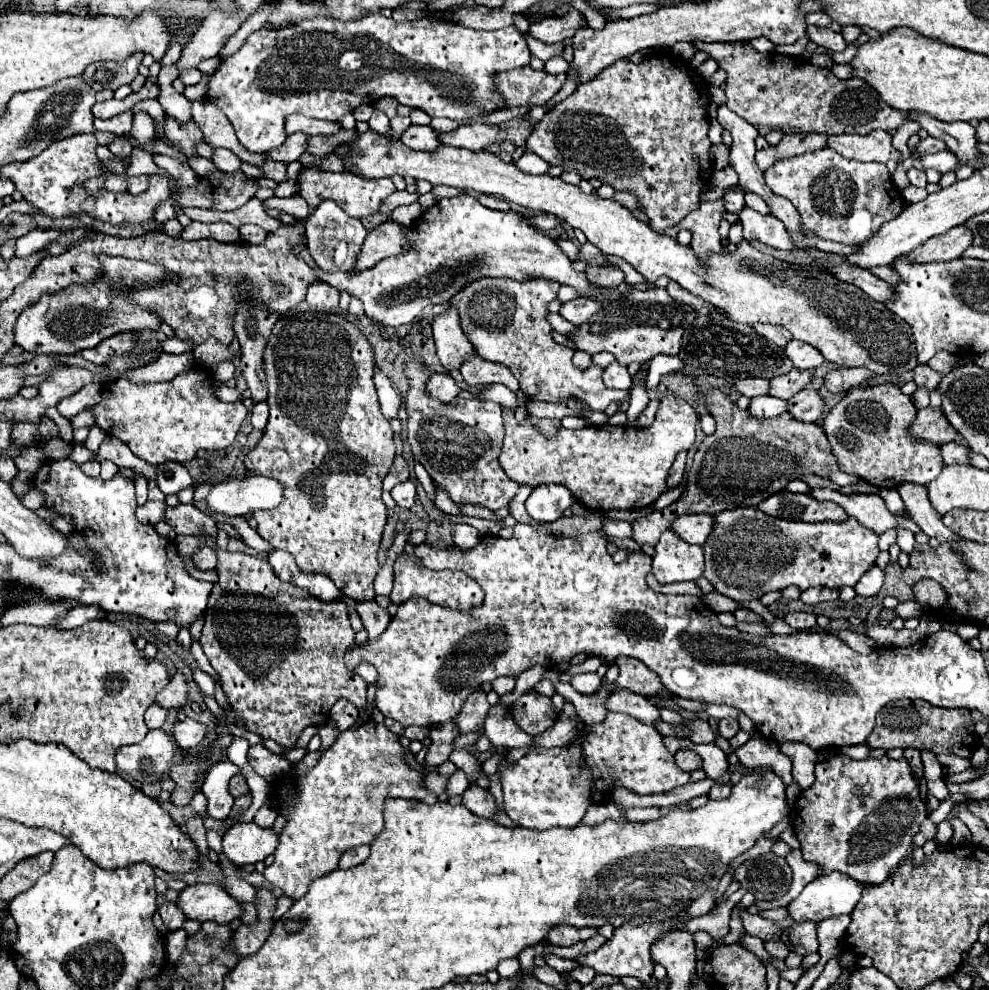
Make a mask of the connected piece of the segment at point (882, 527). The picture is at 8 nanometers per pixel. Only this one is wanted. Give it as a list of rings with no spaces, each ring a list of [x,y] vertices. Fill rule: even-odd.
[[[812,489],[810,495],[816,499],[828,499],[838,503],[848,511],[848,515],[856,517],[864,527],[872,529],[878,535],[882,535],[886,529],[900,525],[896,517],[888,511],[880,495],[842,495],[840,491],[832,489]]]

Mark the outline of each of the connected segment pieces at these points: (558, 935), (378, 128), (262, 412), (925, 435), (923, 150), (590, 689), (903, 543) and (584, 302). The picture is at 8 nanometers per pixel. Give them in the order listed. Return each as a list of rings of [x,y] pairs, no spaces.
[[[558,925],[558,927],[554,927],[554,929],[548,933],[548,941],[550,941],[552,945],[570,947],[570,945],[578,943],[580,937],[578,937],[578,931],[576,931],[574,927],[570,927],[570,925]]]
[[[374,109],[374,113],[372,113],[372,117],[370,117],[368,125],[370,125],[370,129],[372,129],[372,131],[376,131],[376,133],[380,133],[380,135],[386,135],[386,133],[390,131],[388,117],[386,117],[380,109]]]
[[[256,403],[252,409],[252,415],[250,415],[250,421],[252,421],[252,427],[264,429],[266,421],[268,421],[268,403]]]
[[[930,407],[918,409],[918,415],[910,425],[910,433],[914,435],[914,439],[926,439],[928,443],[940,443],[940,445],[956,441],[958,437],[954,427],[950,427],[948,419],[944,417],[942,409],[934,411]]]
[[[926,137],[924,141],[920,141],[918,143],[918,147],[916,147],[916,153],[918,155],[926,155],[926,153],[938,153],[938,151],[948,151],[948,147],[946,147],[946,143],[942,141],[942,139],[934,139],[934,137]]]
[[[584,673],[584,675],[576,675],[572,681],[572,687],[582,693],[582,695],[594,695],[600,685],[602,685],[602,679],[598,677],[597,673]]]
[[[896,527],[896,529],[898,529],[898,541],[896,543],[898,543],[900,551],[906,551],[910,555],[914,549],[914,533],[904,529],[904,527]]]
[[[578,297],[574,301],[568,301],[562,305],[560,315],[564,319],[568,319],[570,323],[578,325],[578,323],[586,323],[586,319],[590,319],[592,315],[596,315],[602,309],[602,305],[596,299],[590,297]]]

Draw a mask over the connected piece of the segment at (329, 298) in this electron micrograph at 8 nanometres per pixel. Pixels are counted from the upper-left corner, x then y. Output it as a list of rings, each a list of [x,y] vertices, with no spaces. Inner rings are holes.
[[[314,283],[308,287],[308,295],[306,295],[306,303],[310,307],[316,307],[320,311],[336,311],[338,309],[338,299],[340,293],[330,287],[328,283]]]

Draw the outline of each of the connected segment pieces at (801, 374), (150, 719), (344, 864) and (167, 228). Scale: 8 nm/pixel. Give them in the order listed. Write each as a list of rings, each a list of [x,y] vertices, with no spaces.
[[[792,369],[786,375],[770,379],[770,395],[778,399],[792,399],[800,389],[804,389],[812,379],[812,371]]]
[[[156,703],[150,705],[148,711],[146,711],[146,725],[148,725],[148,729],[162,727],[164,721],[166,721],[166,715],[168,715],[168,711],[166,711],[164,707],[160,707],[160,705],[156,705]]]
[[[362,845],[362,847],[352,847],[350,851],[346,851],[340,857],[340,869],[350,869],[360,865],[362,861],[366,861],[366,857],[370,855],[370,845]]]
[[[168,219],[162,223],[162,231],[174,239],[180,239],[180,233],[182,233],[182,225],[178,223],[178,219]]]

